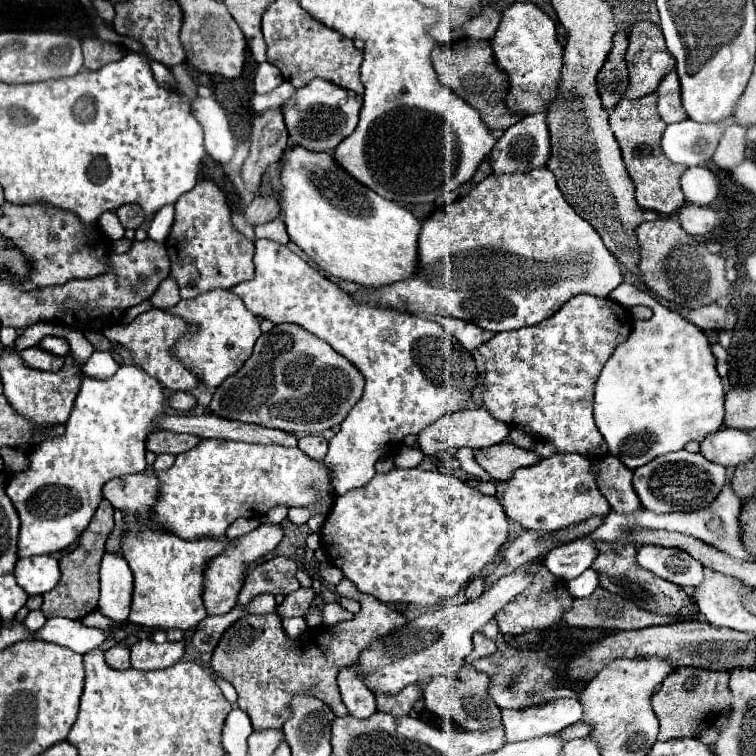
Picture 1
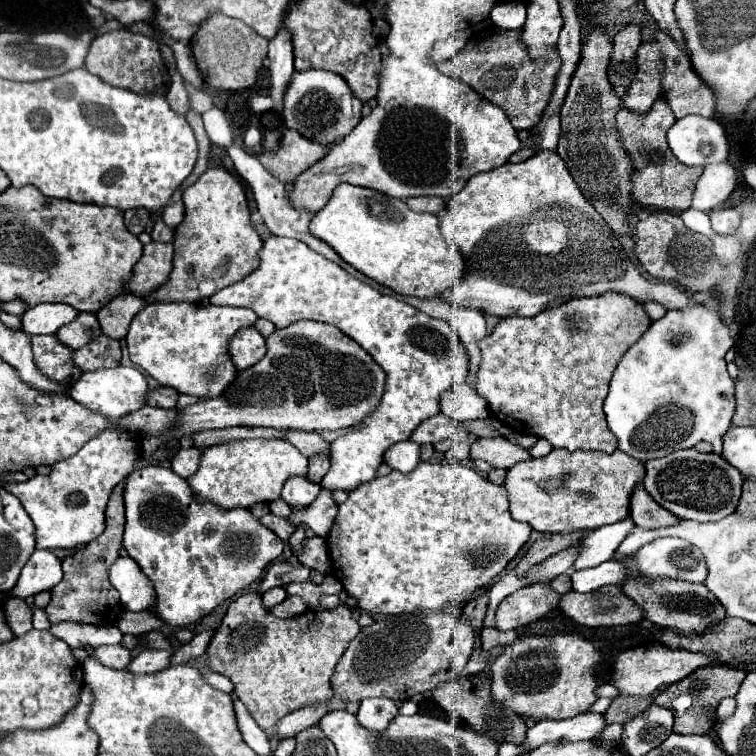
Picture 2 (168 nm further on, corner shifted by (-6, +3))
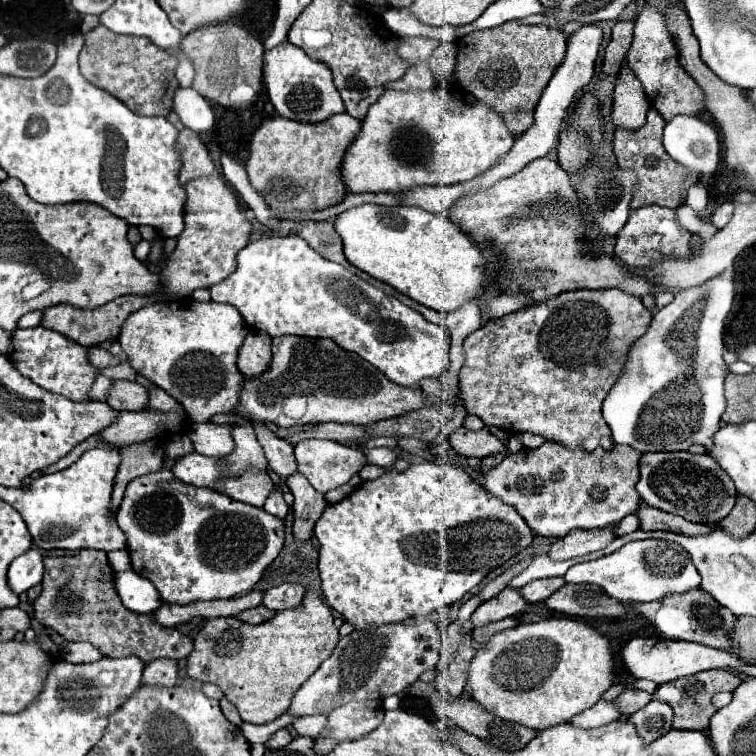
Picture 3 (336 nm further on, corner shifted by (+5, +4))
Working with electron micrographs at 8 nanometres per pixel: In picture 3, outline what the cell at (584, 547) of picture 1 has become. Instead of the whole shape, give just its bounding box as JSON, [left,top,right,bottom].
[616,514,640,536]

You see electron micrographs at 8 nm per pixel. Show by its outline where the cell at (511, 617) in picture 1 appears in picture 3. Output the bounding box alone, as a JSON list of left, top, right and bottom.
[470,586,526,626]

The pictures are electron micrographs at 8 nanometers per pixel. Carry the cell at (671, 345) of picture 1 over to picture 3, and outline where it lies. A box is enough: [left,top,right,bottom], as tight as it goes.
[602,276,734,452]

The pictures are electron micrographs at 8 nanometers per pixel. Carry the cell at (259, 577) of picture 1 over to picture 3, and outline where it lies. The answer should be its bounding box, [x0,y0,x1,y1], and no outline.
[186,592,338,724]

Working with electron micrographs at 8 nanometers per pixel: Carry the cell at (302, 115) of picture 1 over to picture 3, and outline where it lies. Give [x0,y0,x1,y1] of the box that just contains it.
[262,40,344,122]

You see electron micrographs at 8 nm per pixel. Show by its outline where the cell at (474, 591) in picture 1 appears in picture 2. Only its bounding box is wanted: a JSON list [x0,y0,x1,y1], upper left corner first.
[463,593,488,635]

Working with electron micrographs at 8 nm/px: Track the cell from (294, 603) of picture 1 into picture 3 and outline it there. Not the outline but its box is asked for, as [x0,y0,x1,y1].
[236,604,274,624]

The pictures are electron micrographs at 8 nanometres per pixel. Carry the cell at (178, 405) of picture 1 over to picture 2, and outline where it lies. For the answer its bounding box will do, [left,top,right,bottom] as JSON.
[147,387,179,409]

